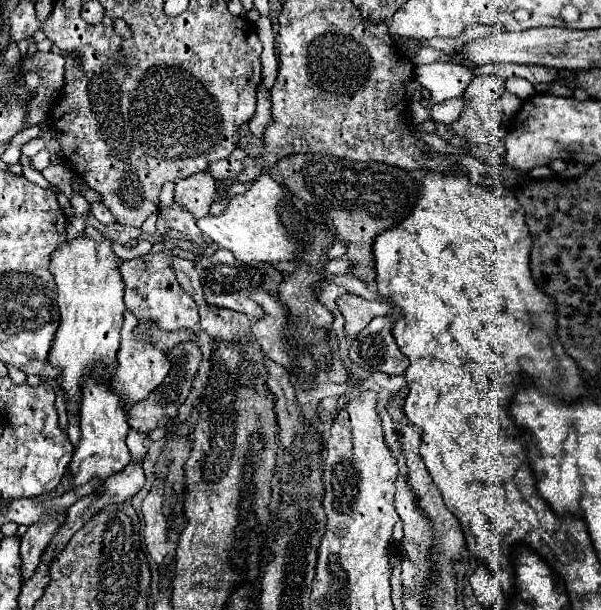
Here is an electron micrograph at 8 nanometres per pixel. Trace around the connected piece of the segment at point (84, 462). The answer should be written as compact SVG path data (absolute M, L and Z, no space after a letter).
M90 378L82 384L80 430L82 430L82 438L80 438L78 448L68 466L68 488L74 490L78 486L84 486L90 480L98 480L94 494L100 494L104 480L110 474L122 472L124 466L132 460L128 448L126 448L126 434L130 430L128 422L126 422L126 412L122 408L120 398L114 396L114 392L110 392L108 380L100 382L100 380Z

